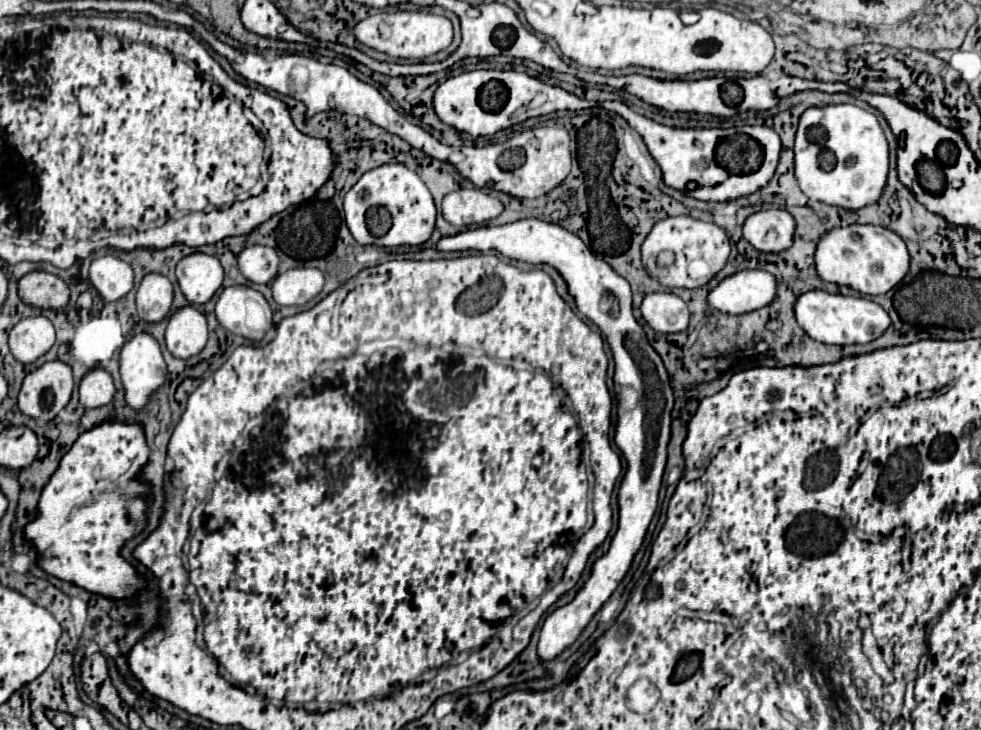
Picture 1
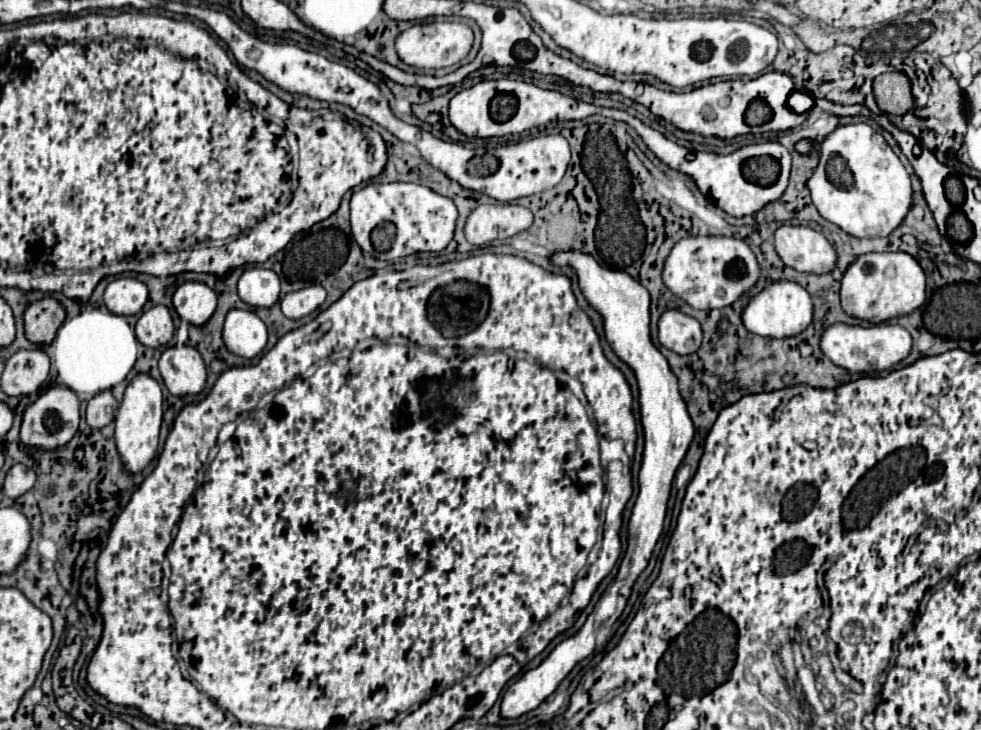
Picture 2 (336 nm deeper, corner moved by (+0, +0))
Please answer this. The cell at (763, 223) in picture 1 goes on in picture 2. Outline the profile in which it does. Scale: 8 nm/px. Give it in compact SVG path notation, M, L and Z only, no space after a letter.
M782 225L774 233L774 247L782 263L802 273L828 273L836 263L828 239L804 225Z

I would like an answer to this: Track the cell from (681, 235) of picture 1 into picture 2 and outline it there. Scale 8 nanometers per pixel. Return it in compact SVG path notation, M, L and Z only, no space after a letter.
M700 237L680 239L664 261L664 285L694 309L716 309L732 305L744 291L758 281L758 263L752 249L736 237Z

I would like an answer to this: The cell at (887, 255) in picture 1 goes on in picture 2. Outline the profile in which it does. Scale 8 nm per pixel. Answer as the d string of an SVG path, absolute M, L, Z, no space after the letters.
M864 253L858 255L854 263L842 275L840 301L842 309L858 319L866 319L870 323L882 323L890 317L912 313L922 307L926 301L926 279L922 267L908 253Z

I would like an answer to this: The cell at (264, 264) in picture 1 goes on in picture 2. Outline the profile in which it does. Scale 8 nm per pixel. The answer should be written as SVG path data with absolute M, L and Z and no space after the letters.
M250 267L238 279L238 295L252 307L272 307L280 295L280 277L272 269Z

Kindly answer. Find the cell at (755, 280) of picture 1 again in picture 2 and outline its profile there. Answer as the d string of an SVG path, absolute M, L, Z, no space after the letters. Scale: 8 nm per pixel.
M774 281L754 295L742 311L742 323L750 333L760 337L792 337L812 321L812 301L804 287L792 281Z

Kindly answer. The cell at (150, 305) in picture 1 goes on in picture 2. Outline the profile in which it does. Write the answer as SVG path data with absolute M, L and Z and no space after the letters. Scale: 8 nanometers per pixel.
M154 305L146 309L136 323L136 337L146 347L166 345L174 335L174 323L166 305Z

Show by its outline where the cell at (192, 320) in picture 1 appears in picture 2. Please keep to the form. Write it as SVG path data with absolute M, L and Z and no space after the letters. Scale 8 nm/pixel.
M190 345L168 347L160 357L160 373L172 395L196 395L206 383L202 355Z

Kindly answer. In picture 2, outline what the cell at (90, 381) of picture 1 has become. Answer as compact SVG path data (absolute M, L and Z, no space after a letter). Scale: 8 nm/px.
M102 391L96 397L92 397L88 401L86 407L86 423L92 429L102 429L104 425L108 425L114 419L114 411L116 411L118 403L114 399L114 395L110 391Z

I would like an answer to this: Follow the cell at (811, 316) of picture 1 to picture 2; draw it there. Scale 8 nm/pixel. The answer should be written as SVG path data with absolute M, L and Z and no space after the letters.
M832 323L824 329L820 337L820 349L824 351L824 355L852 373L874 373L890 369L894 363L902 361L910 353L910 347L912 347L910 333L904 327L890 323L878 323L870 327Z

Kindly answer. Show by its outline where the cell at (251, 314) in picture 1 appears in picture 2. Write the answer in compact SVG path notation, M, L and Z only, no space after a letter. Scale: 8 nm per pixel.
M230 309L224 321L224 343L234 355L252 359L266 347L268 331L264 321L246 309Z

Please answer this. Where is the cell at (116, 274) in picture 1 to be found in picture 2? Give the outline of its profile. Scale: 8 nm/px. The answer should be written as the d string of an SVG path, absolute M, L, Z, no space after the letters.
M118 277L108 283L104 291L104 303L112 313L136 315L142 311L148 299L148 287L134 277Z

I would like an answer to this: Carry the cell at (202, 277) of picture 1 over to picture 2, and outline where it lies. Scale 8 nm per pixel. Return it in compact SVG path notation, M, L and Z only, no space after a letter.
M186 281L176 289L172 303L184 321L204 325L216 309L216 293L206 283Z

